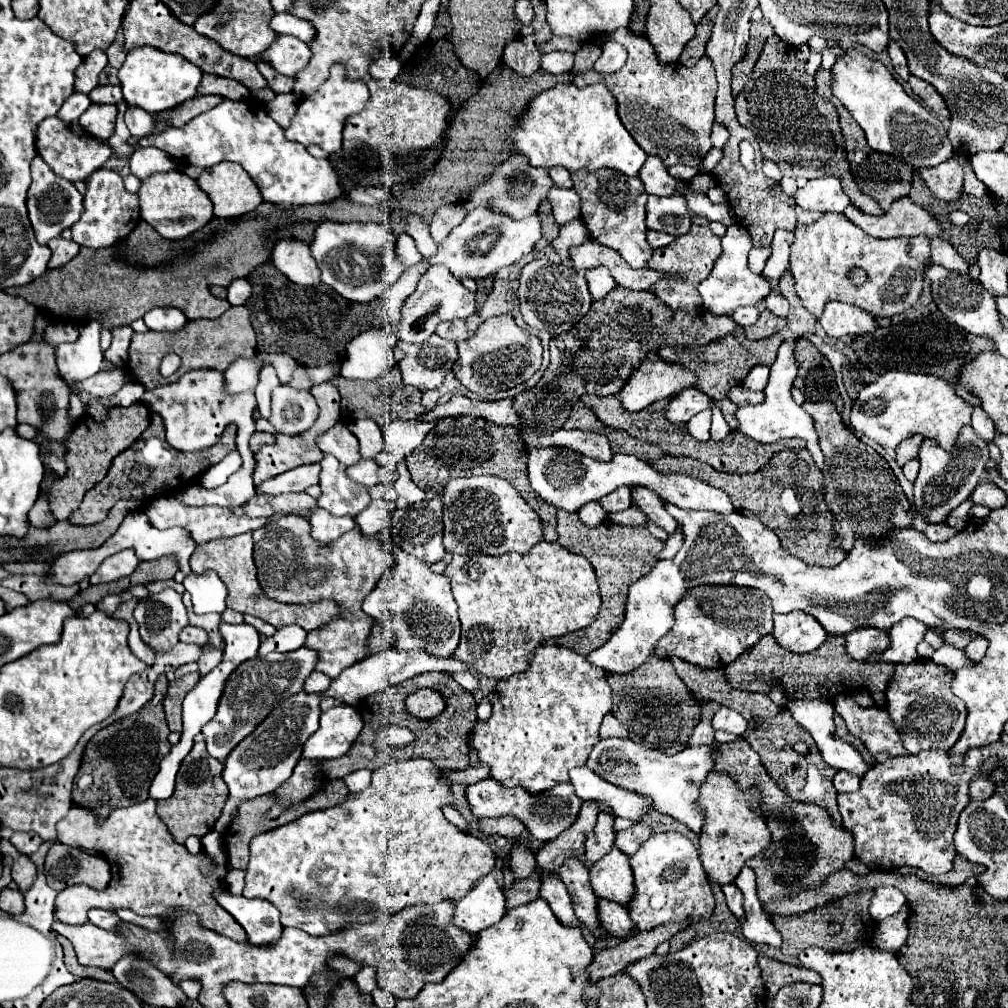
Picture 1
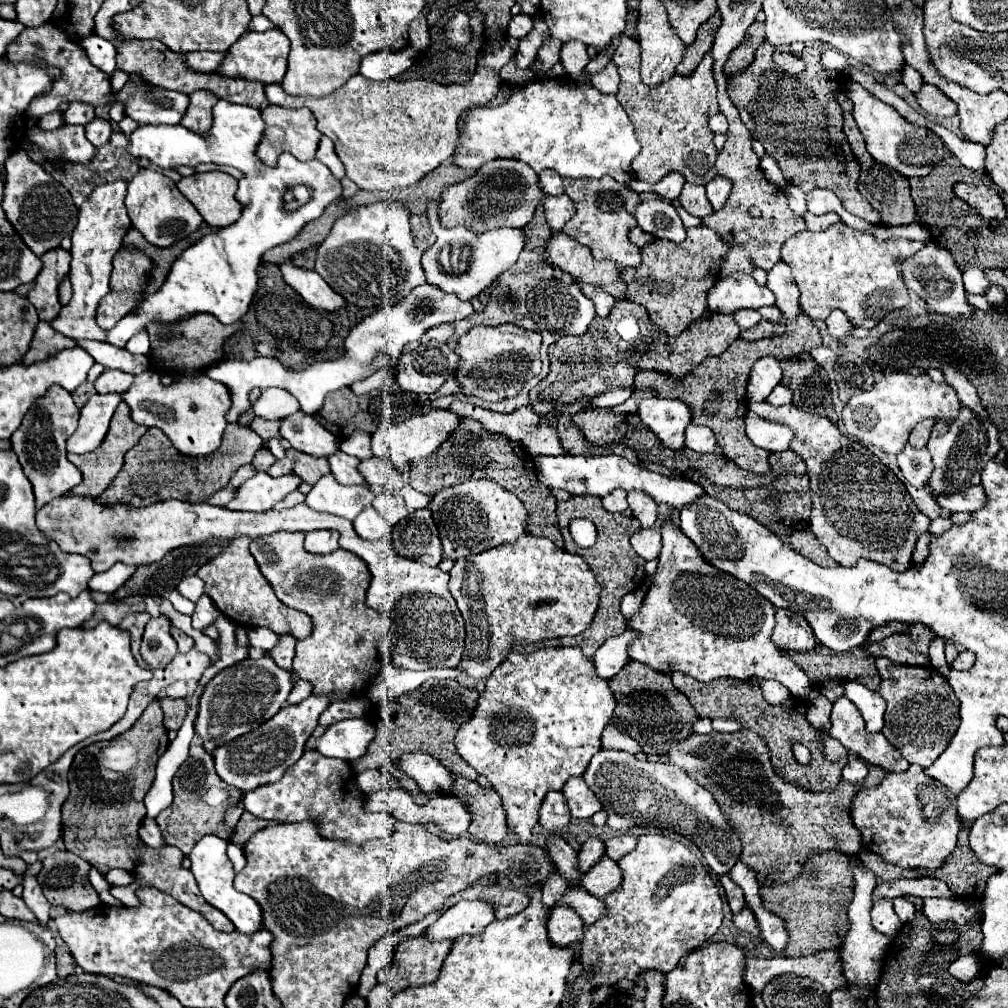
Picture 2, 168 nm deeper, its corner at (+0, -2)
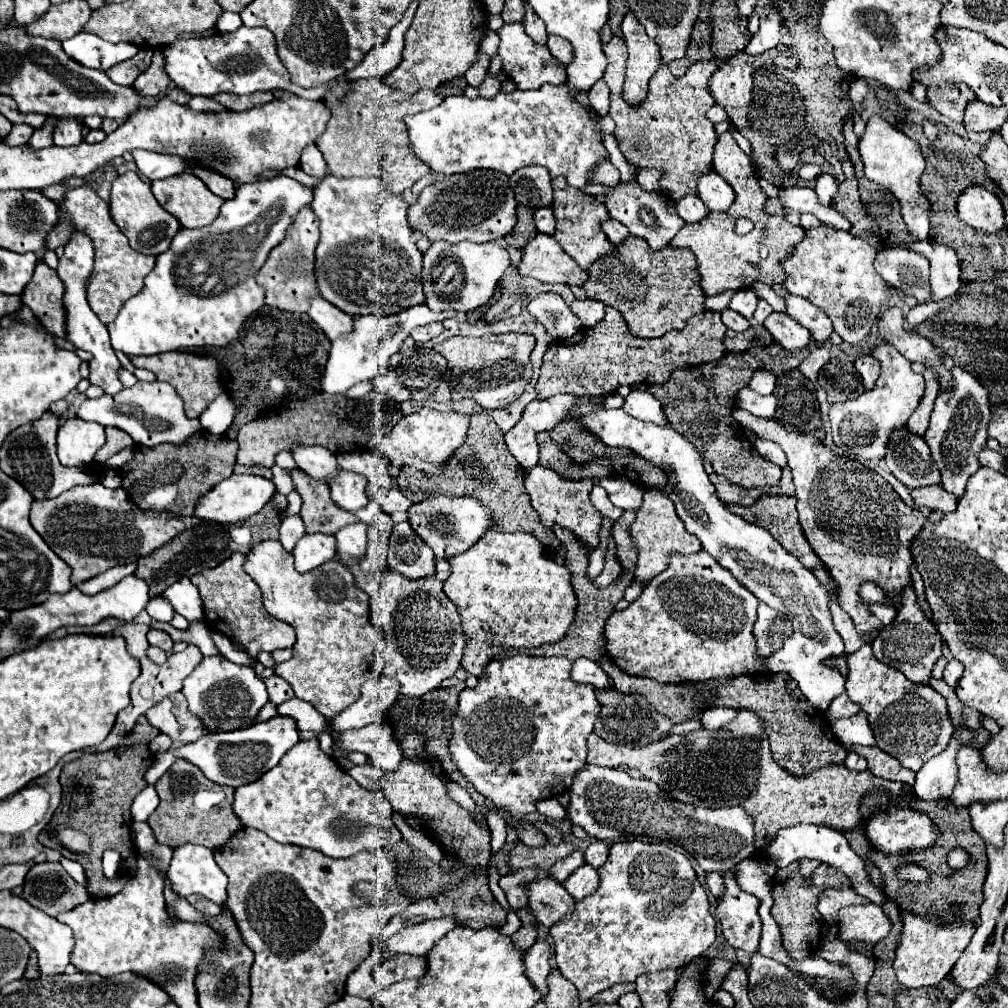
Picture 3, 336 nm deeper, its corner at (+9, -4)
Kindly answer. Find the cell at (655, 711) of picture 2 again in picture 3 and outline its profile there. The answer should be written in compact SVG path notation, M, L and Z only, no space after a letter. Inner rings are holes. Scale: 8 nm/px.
M609 689L609 691L597 691L597 701L601 705L601 713L599 713L599 719L595 721L593 731L609 743L633 745L633 747L647 745L647 743L665 739L669 729L673 727L669 717L655 713L655 709L651 709L651 705L641 695L623 695Z

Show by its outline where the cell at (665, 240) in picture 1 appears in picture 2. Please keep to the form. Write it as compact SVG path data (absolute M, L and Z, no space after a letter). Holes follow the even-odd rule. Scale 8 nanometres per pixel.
M634 227L632 233L630 233L630 241L634 245L638 245L638 247L644 247L644 245L648 245L648 243L654 241L654 235L648 235L646 231L640 231L640 227Z

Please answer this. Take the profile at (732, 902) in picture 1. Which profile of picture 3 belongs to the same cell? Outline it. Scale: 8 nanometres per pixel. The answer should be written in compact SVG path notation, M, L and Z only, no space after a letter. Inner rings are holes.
M711 871L711 873L705 875L705 879L707 879L707 887L709 887L709 891L713 893L713 897L721 897L721 895L723 895L723 889L725 889L721 873Z

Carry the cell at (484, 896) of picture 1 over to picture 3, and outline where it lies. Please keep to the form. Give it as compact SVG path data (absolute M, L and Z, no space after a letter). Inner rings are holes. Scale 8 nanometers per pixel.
M453 917L431 919L421 925L405 927L385 941L385 949L389 955L427 955L435 941L439 941L447 931L455 929L459 923Z

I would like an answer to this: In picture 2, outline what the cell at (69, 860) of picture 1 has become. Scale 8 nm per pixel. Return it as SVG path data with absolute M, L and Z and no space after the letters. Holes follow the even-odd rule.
M56 851L54 855L46 857L42 861L42 871L38 873L38 883L44 887L44 895L52 905L64 905L70 911L88 911L96 905L100 905L98 893L92 887L92 883L88 881L88 873L90 873L90 865L88 861L80 859L78 855L72 855L70 851Z

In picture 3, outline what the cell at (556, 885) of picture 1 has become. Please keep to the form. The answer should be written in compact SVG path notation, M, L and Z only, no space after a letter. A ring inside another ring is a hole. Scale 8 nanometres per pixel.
M537 941L525 955L525 973L541 995L547 995L547 975L551 971L551 949L545 941Z

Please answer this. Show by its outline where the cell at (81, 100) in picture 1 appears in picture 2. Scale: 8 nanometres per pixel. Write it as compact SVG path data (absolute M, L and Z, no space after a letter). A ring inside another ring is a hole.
M52 111L40 119L40 127L44 127L44 129L56 129L62 125L64 125L64 113L62 111Z

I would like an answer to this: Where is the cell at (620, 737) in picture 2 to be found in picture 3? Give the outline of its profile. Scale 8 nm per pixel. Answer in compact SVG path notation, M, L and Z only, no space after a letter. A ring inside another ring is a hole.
M741 709L737 717L717 731L691 731L685 735L669 735L661 741L643 747L623 747L603 741L591 733L587 737L587 763L601 767L633 767L649 781L655 781L669 797L681 803L703 803L705 807L743 805L755 817L757 857L763 857L765 847L775 839L777 831L797 823L815 823L835 827L839 831L853 829L861 823L861 799L873 787L889 789L891 799L903 799L907 791L899 783L891 783L871 775L869 771L849 771L845 765L827 765L805 777L785 773L771 757L769 739L763 721L757 713Z

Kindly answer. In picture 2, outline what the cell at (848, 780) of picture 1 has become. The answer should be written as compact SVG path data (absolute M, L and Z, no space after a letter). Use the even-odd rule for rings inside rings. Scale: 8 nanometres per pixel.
M856 757L848 759L848 765L842 769L842 779L848 783L862 783L868 773L868 765Z

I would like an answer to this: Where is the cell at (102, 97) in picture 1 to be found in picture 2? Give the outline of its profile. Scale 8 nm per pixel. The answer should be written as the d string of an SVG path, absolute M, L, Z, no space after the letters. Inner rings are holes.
M70 103L64 113L64 119L70 125L86 125L94 119L94 109L90 107L90 103Z

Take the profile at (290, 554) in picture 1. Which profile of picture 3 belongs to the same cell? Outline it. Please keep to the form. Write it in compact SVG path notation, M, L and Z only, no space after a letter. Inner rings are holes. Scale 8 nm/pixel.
M263 541L251 549L245 571L263 593L263 607L271 617L289 623L297 631L293 657L275 667L275 675L289 681L295 697L309 701L327 719L359 699L366 673L375 661L375 641L381 633L371 625L371 599L359 591L351 571L331 559L311 573L297 573L293 555L279 541Z

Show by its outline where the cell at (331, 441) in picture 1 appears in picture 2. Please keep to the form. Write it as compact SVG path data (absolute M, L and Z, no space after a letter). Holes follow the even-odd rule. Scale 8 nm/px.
M338 449L336 453L332 453L328 457L328 461L330 461L330 469L332 469L336 481L340 481L342 485L366 485L362 475L356 469L360 463L358 457L348 455L342 449Z

